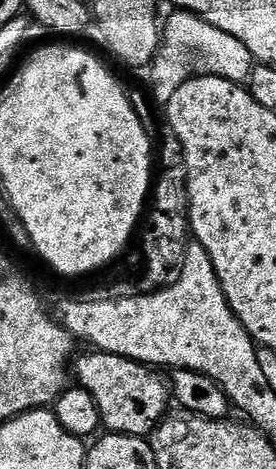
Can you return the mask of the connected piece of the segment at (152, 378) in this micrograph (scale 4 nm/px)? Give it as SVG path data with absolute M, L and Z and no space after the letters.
M86 351L80 357L73 362L72 373L78 376L77 384L95 400L101 424L112 433L149 438L167 416L166 408L172 405L167 382L163 378L161 381L153 368L127 357L97 351Z

